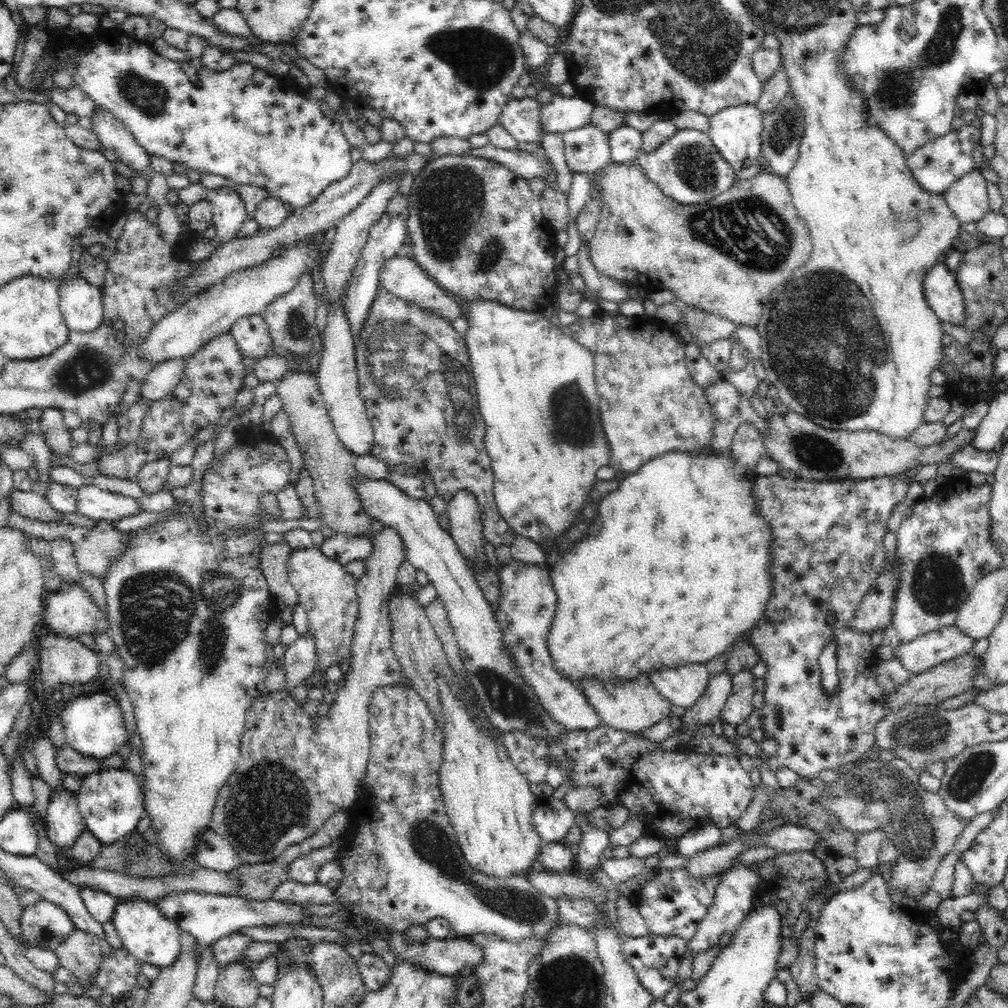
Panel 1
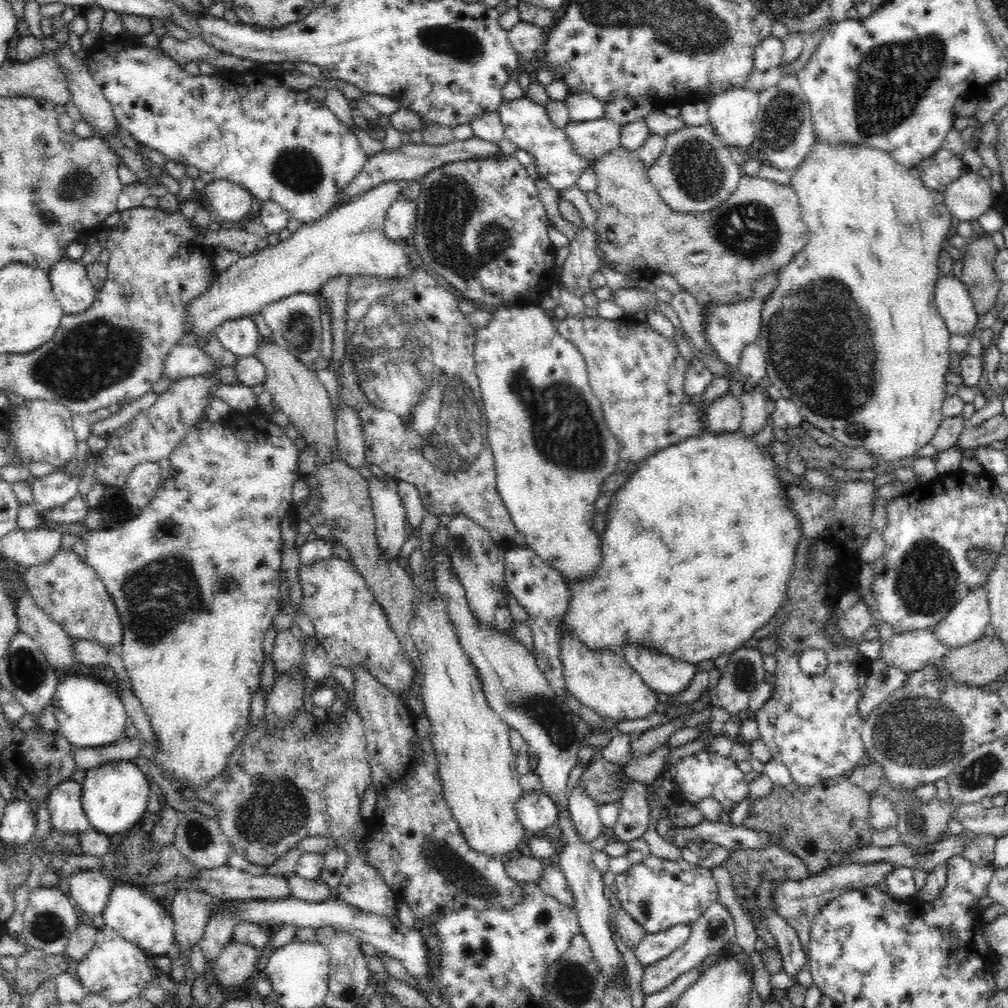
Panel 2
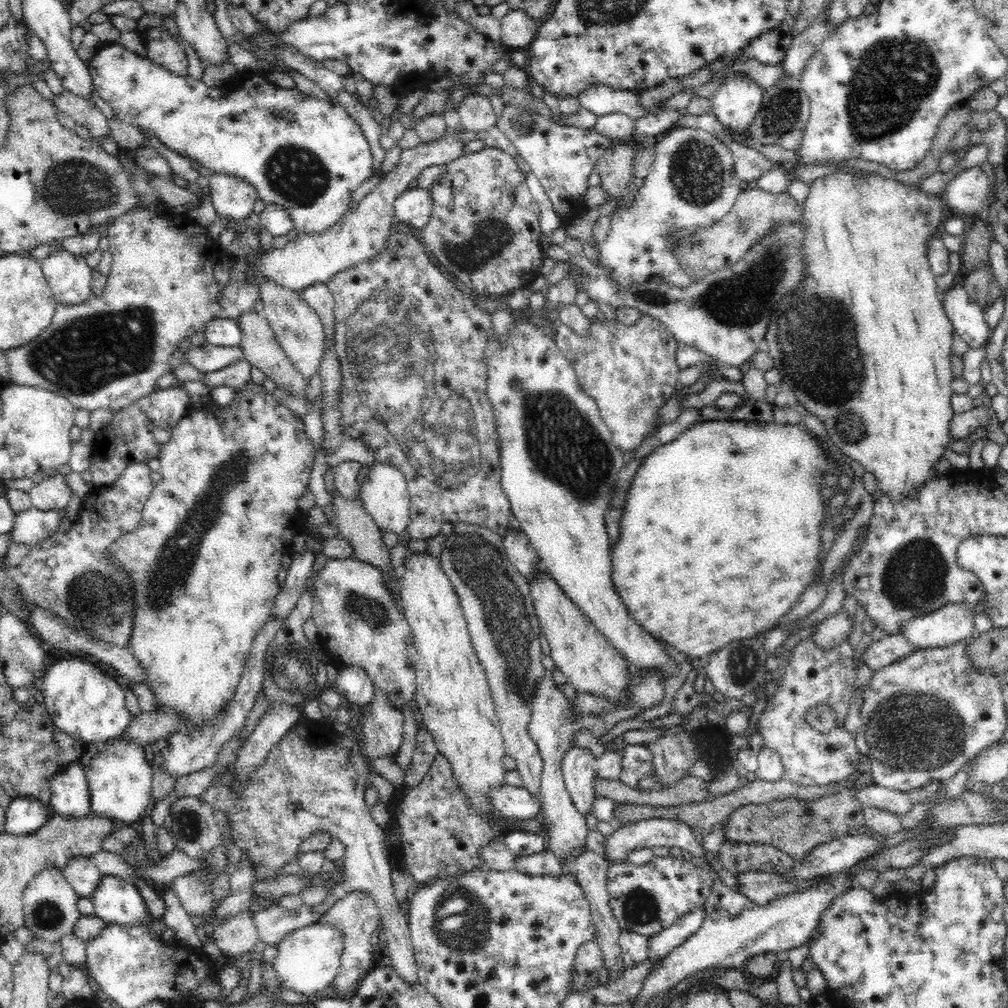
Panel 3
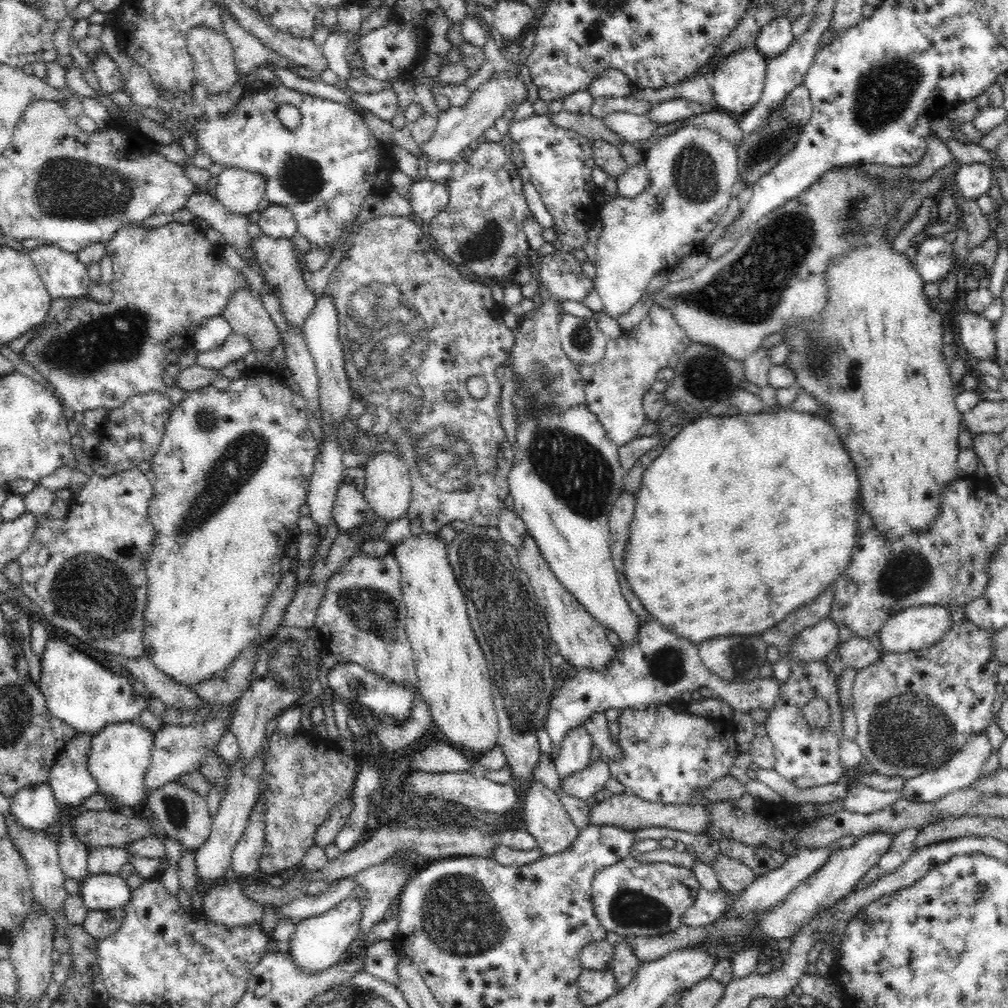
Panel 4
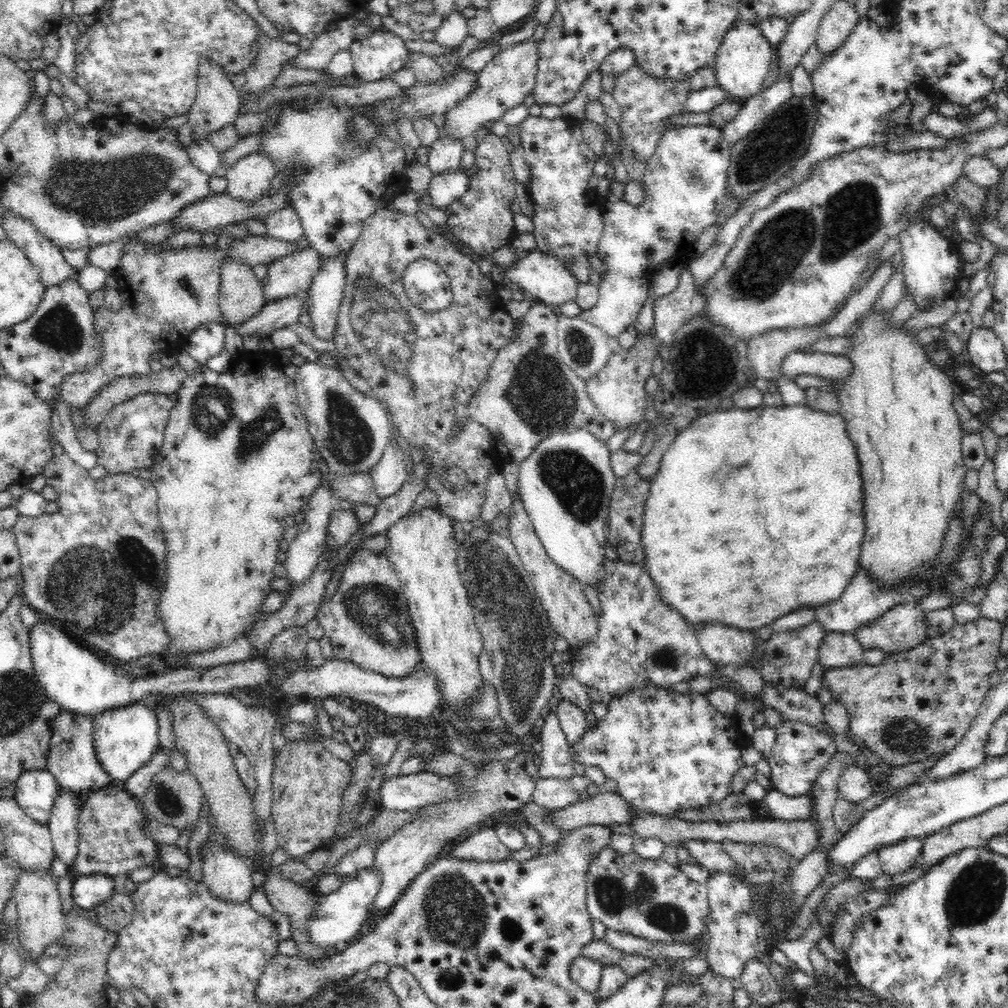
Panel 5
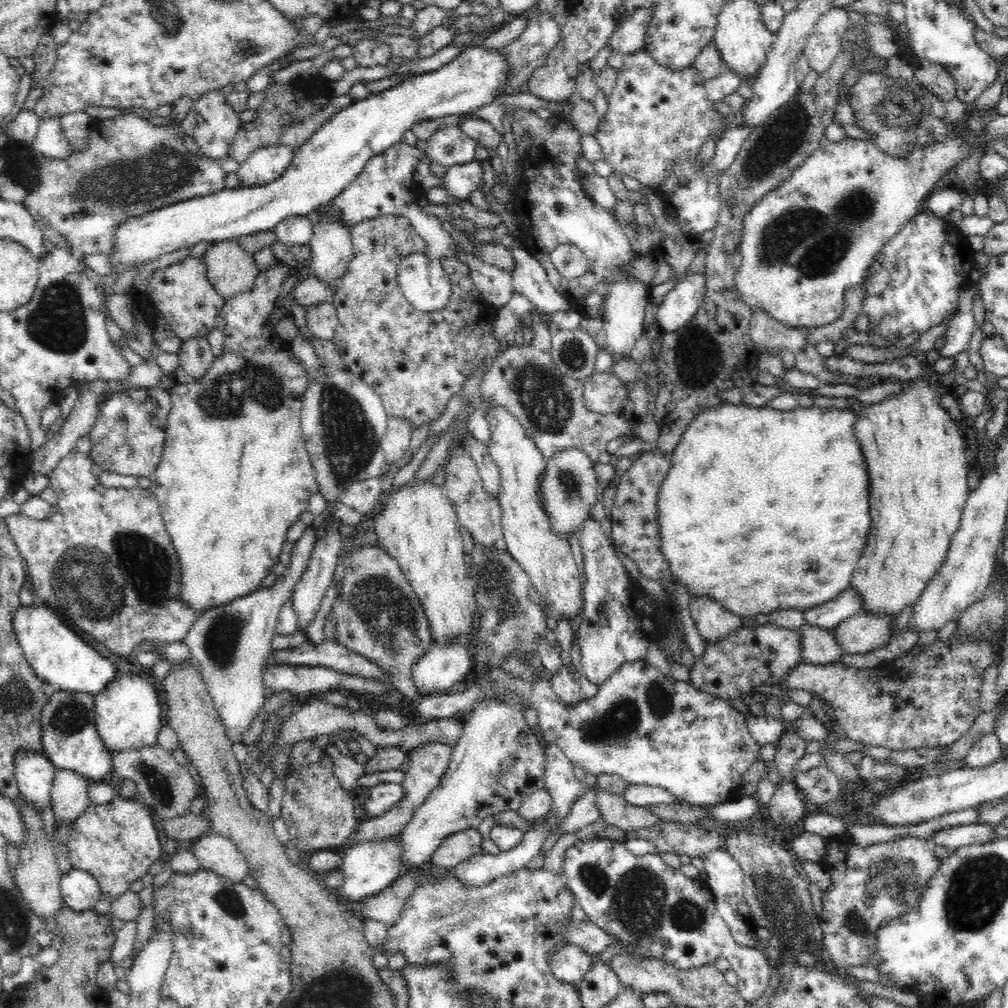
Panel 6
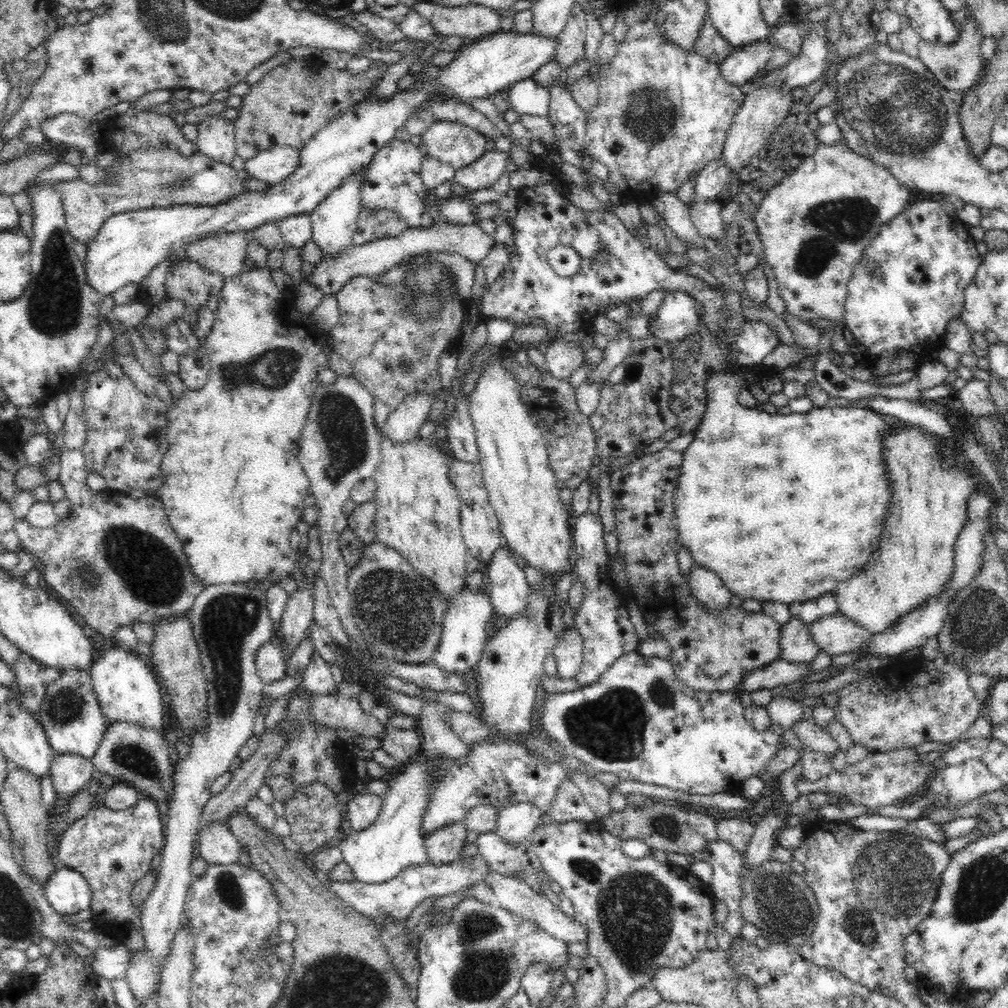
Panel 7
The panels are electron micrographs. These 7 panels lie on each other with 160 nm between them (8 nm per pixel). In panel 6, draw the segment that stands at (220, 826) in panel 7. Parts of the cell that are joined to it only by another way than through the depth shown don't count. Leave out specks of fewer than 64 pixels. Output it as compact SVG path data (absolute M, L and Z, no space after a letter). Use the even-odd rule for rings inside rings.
M210 831L192 844L200 868L212 871L236 883L242 883L249 868L238 847L220 833Z

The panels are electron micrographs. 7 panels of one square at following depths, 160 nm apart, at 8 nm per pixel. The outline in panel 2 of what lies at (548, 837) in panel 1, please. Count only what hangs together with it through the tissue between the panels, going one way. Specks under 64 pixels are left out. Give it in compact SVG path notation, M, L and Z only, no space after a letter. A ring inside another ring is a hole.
M524 791L524 798L516 802L516 815L528 835L544 836L544 829L557 824L560 811L556 803L539 792Z

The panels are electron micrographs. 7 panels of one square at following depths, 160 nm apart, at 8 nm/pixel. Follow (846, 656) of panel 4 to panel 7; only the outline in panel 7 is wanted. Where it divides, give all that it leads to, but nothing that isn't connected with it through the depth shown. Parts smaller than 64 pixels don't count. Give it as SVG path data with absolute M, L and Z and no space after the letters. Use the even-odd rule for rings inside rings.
M792 617L780 625L781 635L779 645L780 659L792 663L810 663L820 652L817 644L811 640L808 624L799 618Z

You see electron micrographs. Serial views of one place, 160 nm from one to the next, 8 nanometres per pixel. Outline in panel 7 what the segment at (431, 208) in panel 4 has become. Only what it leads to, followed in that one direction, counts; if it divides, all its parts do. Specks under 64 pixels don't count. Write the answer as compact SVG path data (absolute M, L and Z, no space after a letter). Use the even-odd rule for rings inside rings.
M497 149L486 151L478 160L468 166L458 169L454 174L454 183L468 189L471 192L482 188L491 188L502 176L502 172L508 166L508 152Z

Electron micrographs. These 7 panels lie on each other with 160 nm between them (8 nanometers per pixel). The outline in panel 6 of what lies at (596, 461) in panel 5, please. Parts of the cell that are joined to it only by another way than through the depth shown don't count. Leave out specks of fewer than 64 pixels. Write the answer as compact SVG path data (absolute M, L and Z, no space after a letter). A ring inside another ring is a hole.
M579 448L558 450L552 459L547 459L547 467L540 478L540 499L542 507L550 517L550 525L556 533L564 533L566 539L570 532L579 536L582 523L586 517L592 517L593 504L596 502L597 480L590 457Z

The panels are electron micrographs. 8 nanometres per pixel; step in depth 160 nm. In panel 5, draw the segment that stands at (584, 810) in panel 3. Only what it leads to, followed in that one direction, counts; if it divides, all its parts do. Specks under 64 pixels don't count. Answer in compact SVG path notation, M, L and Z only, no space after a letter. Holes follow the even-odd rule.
M561 695L553 700L552 704L556 710L556 716L560 718L560 727L566 734L570 750L571 746L578 744L588 730L586 722L586 713L570 700L562 698Z

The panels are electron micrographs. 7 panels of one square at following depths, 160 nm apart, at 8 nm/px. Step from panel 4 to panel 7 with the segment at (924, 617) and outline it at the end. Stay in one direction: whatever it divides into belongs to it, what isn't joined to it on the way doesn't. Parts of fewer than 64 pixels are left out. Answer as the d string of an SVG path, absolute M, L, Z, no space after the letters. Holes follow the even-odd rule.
M840 612L816 619L808 630L811 640L828 655L856 651L873 635Z

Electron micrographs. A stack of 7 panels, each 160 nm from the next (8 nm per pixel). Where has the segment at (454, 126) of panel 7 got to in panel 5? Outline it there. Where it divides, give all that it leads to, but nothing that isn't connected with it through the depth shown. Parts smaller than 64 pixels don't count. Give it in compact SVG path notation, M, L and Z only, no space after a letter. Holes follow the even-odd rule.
M439 137L430 146L428 166L435 175L459 169L462 154L464 144L460 139Z

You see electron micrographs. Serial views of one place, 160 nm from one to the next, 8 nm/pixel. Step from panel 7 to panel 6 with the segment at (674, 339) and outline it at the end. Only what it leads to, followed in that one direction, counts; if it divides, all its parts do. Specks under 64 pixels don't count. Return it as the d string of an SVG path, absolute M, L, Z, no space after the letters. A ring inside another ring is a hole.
M706 274L685 276L659 304L656 321L663 333L685 327L697 314L706 292Z

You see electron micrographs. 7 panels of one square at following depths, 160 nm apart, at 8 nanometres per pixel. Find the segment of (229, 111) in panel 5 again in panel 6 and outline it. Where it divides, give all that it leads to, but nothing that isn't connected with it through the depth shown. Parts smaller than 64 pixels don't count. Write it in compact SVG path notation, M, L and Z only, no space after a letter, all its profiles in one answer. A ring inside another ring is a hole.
M208 90L204 92L200 98L192 102L190 110L181 120L181 129L186 135L194 137L201 150L201 155L206 158L222 158L228 156L230 146L234 142L236 133L243 124L236 112L231 106L225 102L226 96L220 93L220 90Z

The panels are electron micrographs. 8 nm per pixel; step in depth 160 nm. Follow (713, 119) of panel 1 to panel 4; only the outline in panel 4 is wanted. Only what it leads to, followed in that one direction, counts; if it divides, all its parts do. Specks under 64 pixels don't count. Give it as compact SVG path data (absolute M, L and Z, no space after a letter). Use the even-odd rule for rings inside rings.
M754 44L742 47L717 62L710 78L710 85L719 109L732 114L734 117L740 117L748 112L756 101L759 101L765 85L767 59L766 55L760 53Z

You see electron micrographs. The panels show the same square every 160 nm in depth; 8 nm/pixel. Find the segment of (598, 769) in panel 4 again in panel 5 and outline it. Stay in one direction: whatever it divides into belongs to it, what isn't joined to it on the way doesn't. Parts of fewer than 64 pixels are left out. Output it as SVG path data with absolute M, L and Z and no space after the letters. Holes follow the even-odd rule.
M574 775L572 778L538 778L532 801L546 811L567 808L579 802L580 795L592 783L586 775Z

